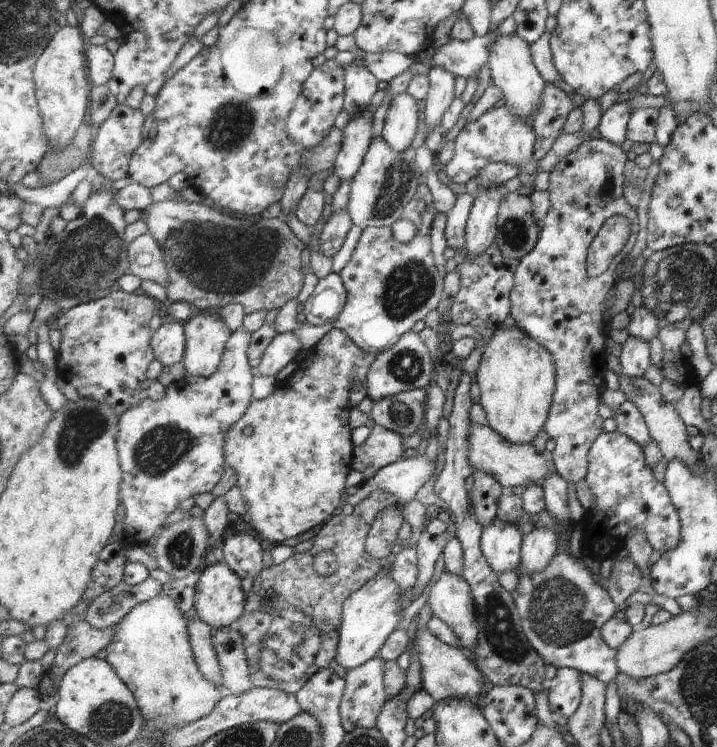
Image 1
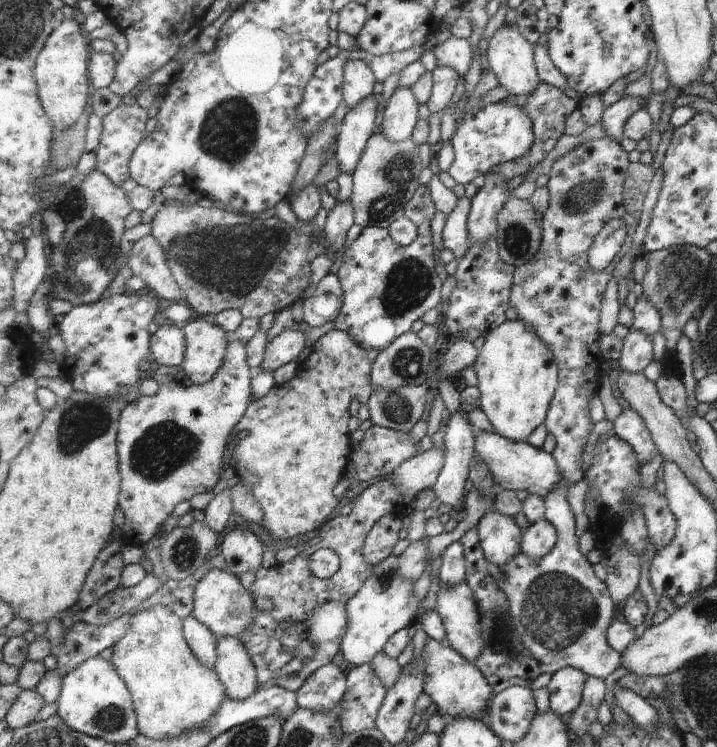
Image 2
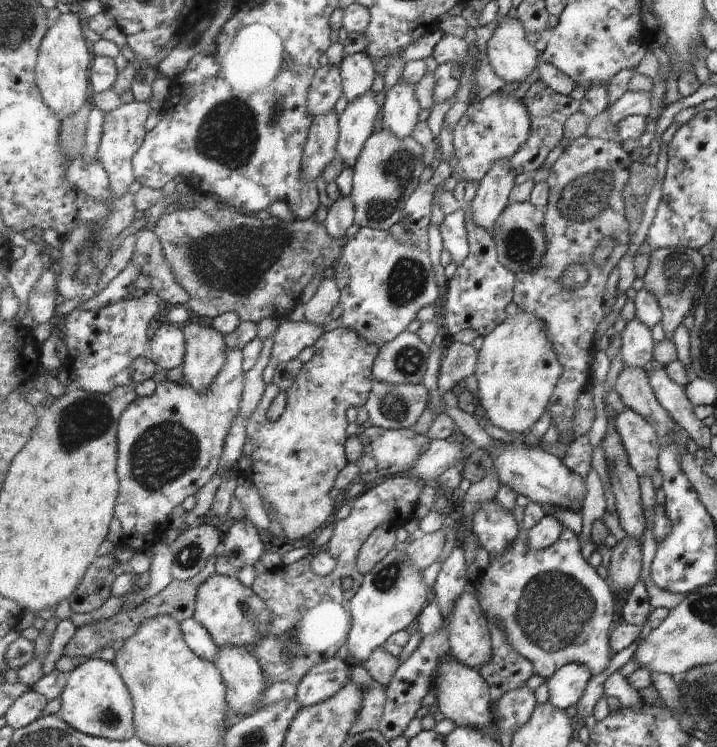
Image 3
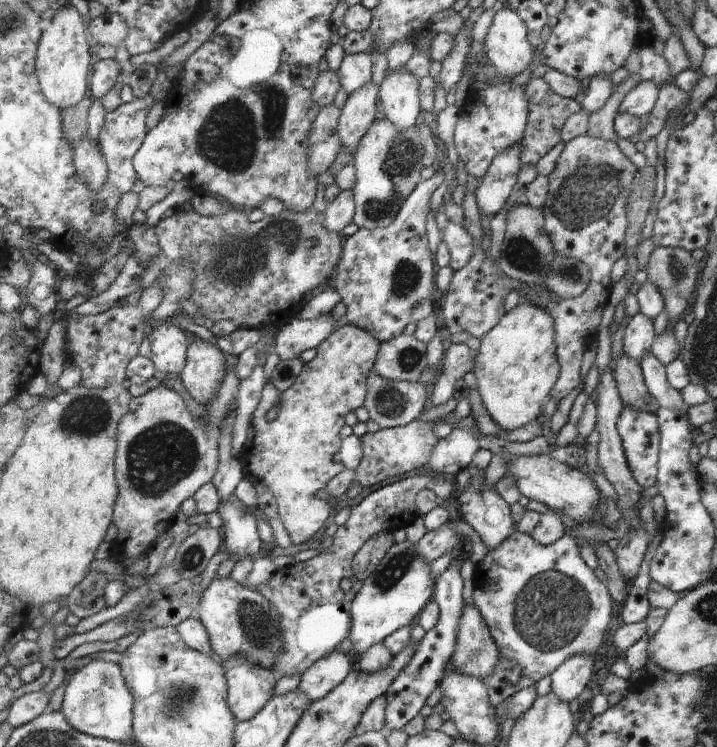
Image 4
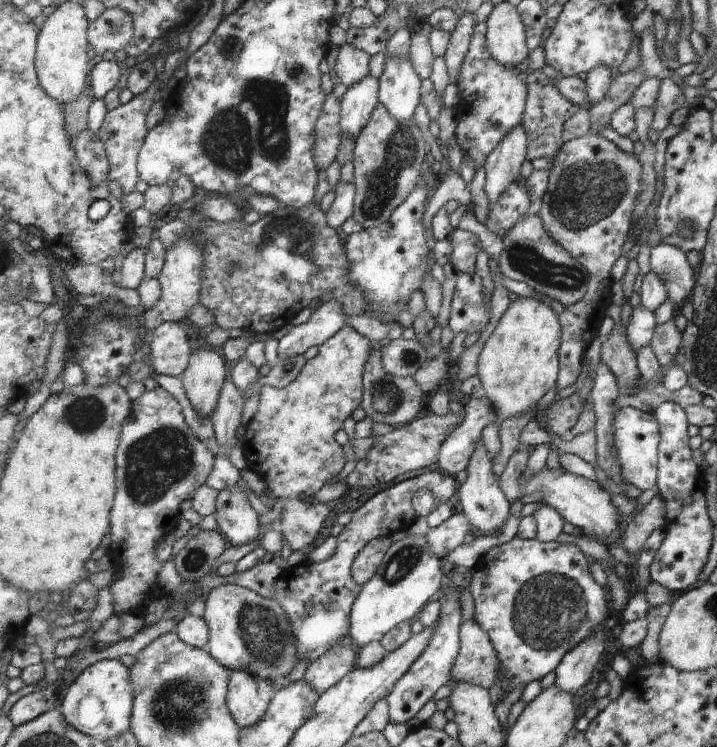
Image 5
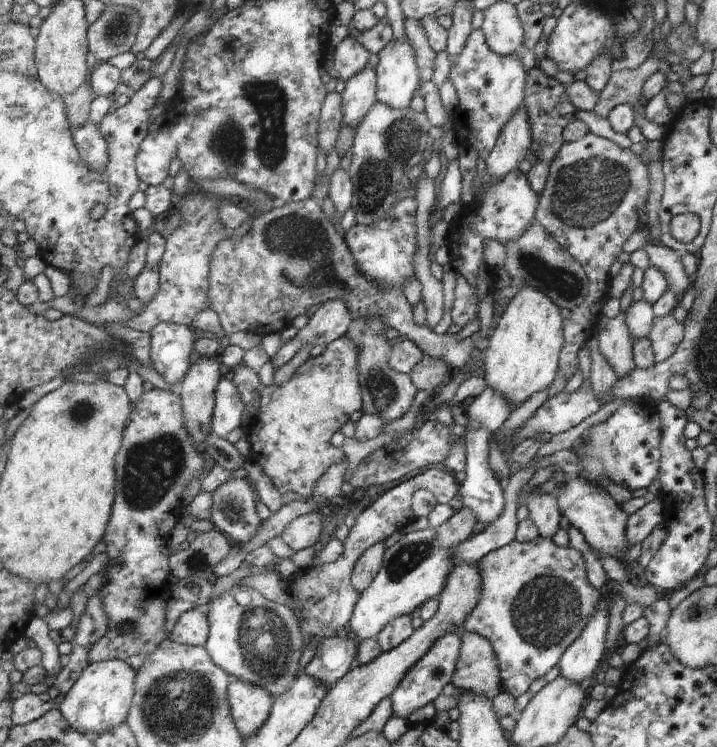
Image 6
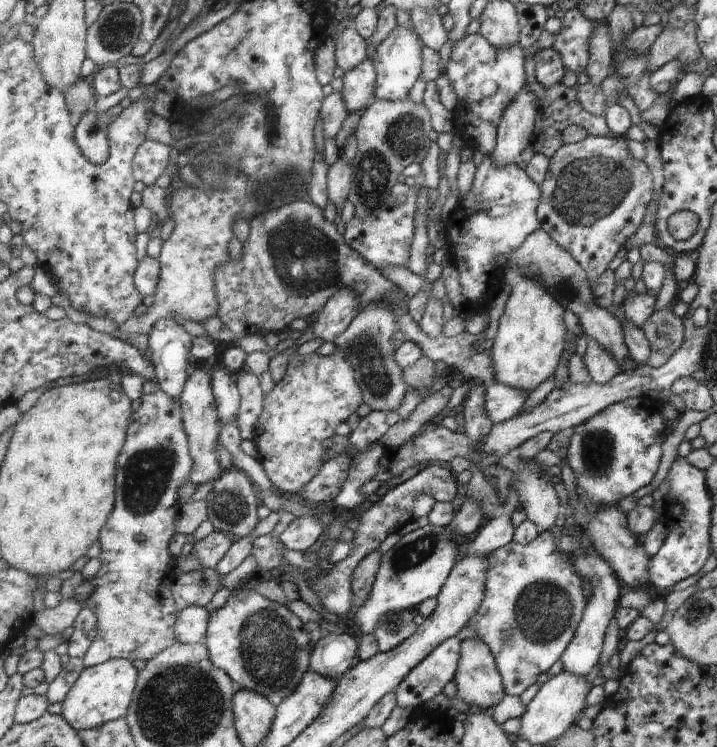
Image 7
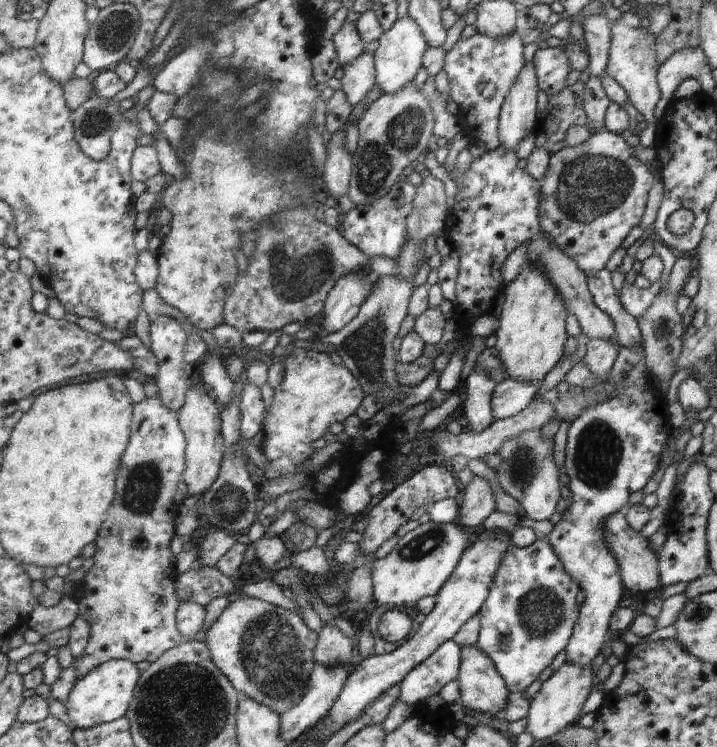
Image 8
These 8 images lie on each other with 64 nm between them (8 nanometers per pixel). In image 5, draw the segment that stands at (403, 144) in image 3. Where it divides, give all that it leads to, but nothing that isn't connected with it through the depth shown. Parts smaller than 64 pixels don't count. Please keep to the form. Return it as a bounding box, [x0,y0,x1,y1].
[354,103,429,228]

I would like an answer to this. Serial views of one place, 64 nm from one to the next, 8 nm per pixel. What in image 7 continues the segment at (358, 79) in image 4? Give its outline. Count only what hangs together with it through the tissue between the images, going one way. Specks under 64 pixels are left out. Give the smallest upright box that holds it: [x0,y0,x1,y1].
[336,25,367,74]

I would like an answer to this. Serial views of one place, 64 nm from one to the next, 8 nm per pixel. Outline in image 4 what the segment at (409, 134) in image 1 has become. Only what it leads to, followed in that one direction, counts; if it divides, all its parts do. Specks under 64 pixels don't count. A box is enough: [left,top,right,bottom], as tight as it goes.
[380,68,422,131]

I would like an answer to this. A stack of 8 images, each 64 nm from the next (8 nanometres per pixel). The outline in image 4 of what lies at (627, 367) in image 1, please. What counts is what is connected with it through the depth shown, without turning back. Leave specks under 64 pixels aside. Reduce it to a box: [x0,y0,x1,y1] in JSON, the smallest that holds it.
[623,310,656,362]

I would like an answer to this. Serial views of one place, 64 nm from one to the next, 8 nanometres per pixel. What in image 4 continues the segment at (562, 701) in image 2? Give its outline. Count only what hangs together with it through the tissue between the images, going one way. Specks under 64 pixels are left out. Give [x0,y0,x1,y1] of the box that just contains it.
[550,654,597,702]

